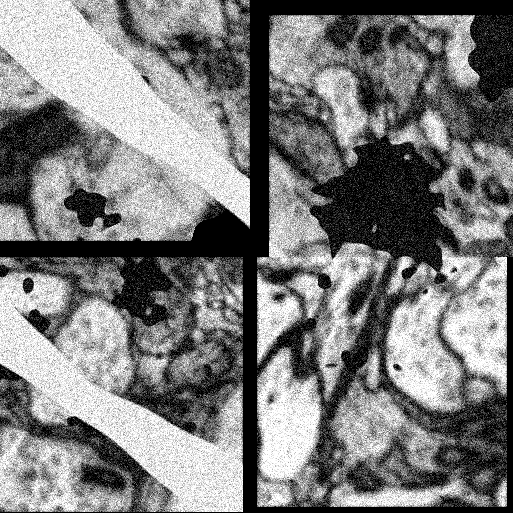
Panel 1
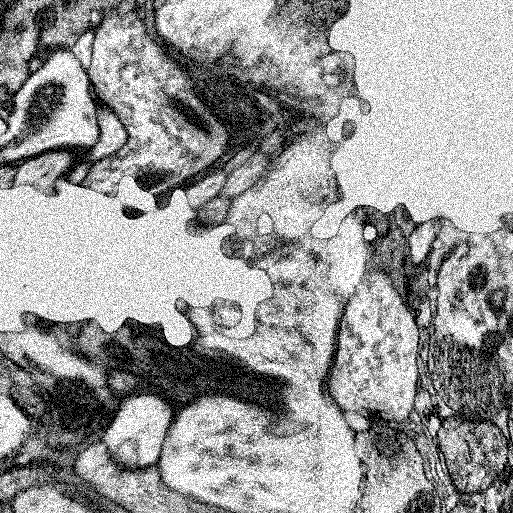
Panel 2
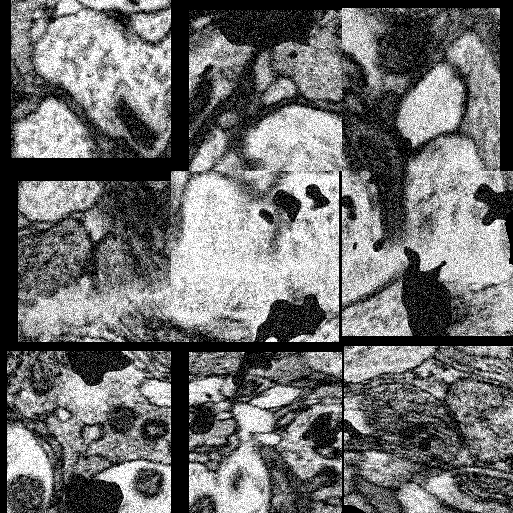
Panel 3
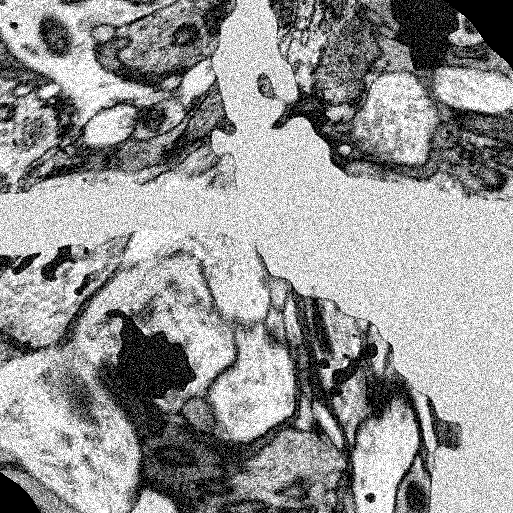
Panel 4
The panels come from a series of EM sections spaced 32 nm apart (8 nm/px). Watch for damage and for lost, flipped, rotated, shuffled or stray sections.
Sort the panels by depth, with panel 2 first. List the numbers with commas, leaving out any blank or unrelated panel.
2, 1, 3, 4

